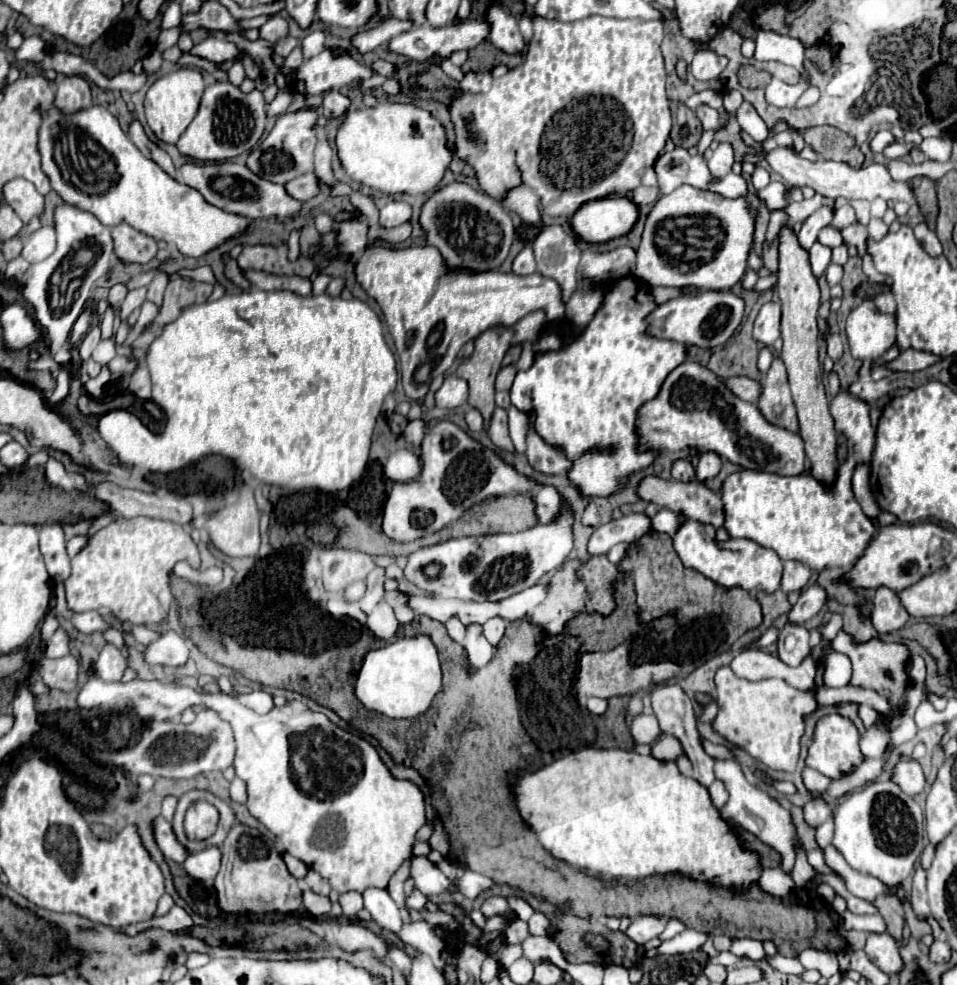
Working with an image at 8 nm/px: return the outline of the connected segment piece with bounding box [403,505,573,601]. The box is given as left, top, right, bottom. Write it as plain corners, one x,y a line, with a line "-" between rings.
563,505
561,515
551,525
539,523
521,533
461,537
421,547
409,555
409,563
403,573
413,585
439,597
457,597
465,601
505,599
525,587
531,587
545,573
563,565
573,547
571,519
567,505

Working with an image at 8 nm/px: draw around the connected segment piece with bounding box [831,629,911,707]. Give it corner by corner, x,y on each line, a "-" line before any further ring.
843,629
837,633
837,637
831,641
831,649
839,651
843,655
847,655
853,663
853,677
849,685
855,687
867,687
867,689
875,689
879,695
883,695
891,705
903,705
905,699
905,691
911,685
911,677
909,677
909,649
903,643
885,643
877,637
865,641
865,643
857,643
853,639
853,635
845,633

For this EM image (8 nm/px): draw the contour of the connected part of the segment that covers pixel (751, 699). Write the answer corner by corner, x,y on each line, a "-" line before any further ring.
721,667
715,675
719,713
713,727
731,743
743,747
753,759
775,771
795,771
801,751
805,719
819,703
813,691
801,691
787,685
783,679
747,681
733,675
731,667

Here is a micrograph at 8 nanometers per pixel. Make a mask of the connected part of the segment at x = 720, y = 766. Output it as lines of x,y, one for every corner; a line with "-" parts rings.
715,759
715,777
721,779
725,783
727,791
729,791
729,801
725,803
721,813
727,819
735,821
741,829
753,833
763,843
767,843
769,847
777,849
781,853
781,857
783,857
783,865
781,865
783,871
791,871
793,865
795,865
795,859
797,859
795,847
801,845
791,813
777,799
773,799
769,793
765,793
765,791
757,789
755,785
747,783
741,767
735,761
719,761
719,759

